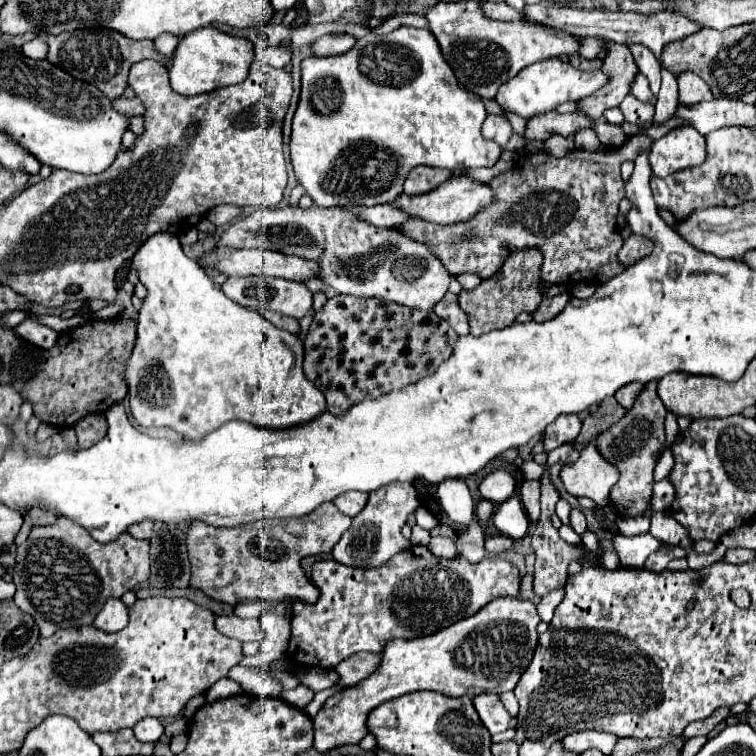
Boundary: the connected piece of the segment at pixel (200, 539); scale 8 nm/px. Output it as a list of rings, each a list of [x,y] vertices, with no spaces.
[[[325,502],[323,506],[315,508],[311,514],[307,514],[307,518],[263,518],[263,522],[251,522],[233,528],[215,528],[215,526],[207,526],[205,522],[191,522],[185,534],[187,554],[191,562],[191,586],[201,590],[213,600],[231,606],[243,600],[261,600],[273,604],[287,602],[287,600],[301,600],[313,604],[319,598],[319,590],[303,574],[301,558],[313,554],[329,554],[349,526],[351,526],[351,518],[341,510],[337,510],[333,502]]]

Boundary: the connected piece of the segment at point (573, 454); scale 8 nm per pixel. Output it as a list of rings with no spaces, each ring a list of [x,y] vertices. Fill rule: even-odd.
[[[568,443],[562,444],[548,454],[547,465],[551,466],[558,461],[573,463],[579,458],[579,454],[579,451],[577,451],[574,446]]]

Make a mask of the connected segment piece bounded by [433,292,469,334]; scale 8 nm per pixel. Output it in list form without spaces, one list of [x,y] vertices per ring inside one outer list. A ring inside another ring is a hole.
[[[447,292],[443,296],[443,300],[437,302],[437,306],[433,308],[435,314],[439,314],[443,320],[447,320],[457,334],[469,334],[469,324],[467,324],[467,314],[461,310],[457,294]]]

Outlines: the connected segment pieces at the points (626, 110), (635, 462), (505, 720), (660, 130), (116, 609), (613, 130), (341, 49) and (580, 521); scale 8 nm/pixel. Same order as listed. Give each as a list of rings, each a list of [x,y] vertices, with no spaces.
[[[627,96],[627,98],[621,102],[619,108],[621,108],[625,120],[631,122],[631,124],[643,124],[643,122],[651,120],[651,118],[653,118],[653,112],[655,112],[653,106],[643,104],[643,102],[635,100],[633,96]]]
[[[657,382],[645,384],[641,394],[637,396],[633,408],[621,418],[621,422],[613,424],[609,430],[597,436],[597,450],[601,456],[619,468],[619,482],[611,490],[611,504],[621,516],[635,516],[645,512],[647,502],[651,500],[653,490],[653,468],[657,464],[657,454],[665,442],[665,406],[657,396]]]
[[[479,694],[473,698],[473,706],[491,734],[505,732],[509,728],[509,712],[503,708],[497,694]]]
[[[677,118],[675,120],[669,120],[669,122],[665,122],[665,124],[653,124],[651,128],[646,128],[640,130],[637,134],[645,134],[647,136],[651,136],[653,140],[659,140],[661,136],[665,136],[669,130],[673,130],[673,128],[679,128],[679,126],[685,126],[685,124],[689,124],[689,122],[679,122]]]
[[[109,598],[95,618],[95,626],[105,632],[119,632],[127,626],[127,622],[129,622],[129,608],[117,598]]]
[[[599,118],[593,122],[593,130],[595,134],[599,136],[601,144],[603,146],[611,146],[611,148],[617,148],[623,144],[623,140],[627,138],[625,132],[621,130],[621,126],[615,126],[615,124],[609,124],[605,118]]]
[[[337,32],[337,34],[325,34],[325,36],[317,38],[311,48],[317,56],[337,56],[337,54],[345,54],[347,50],[351,50],[355,46],[355,42],[357,42],[355,36]]]
[[[571,510],[571,516],[569,516],[569,520],[571,520],[571,528],[581,536],[585,530],[587,530],[587,524],[585,524],[585,516],[583,516],[583,512],[581,510]]]

